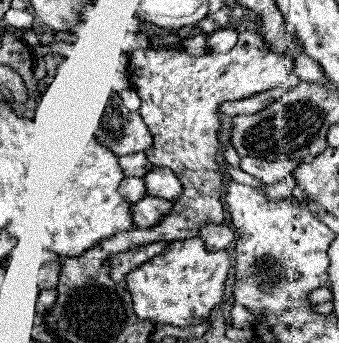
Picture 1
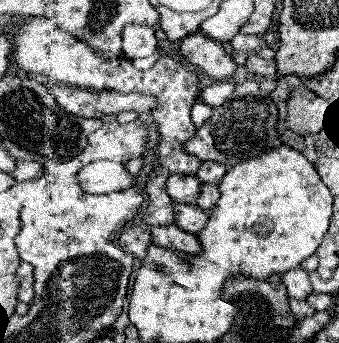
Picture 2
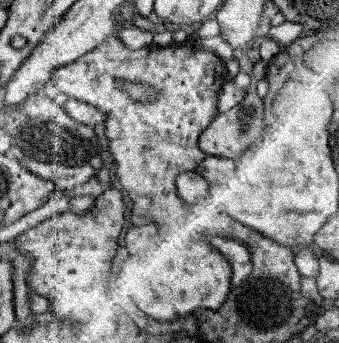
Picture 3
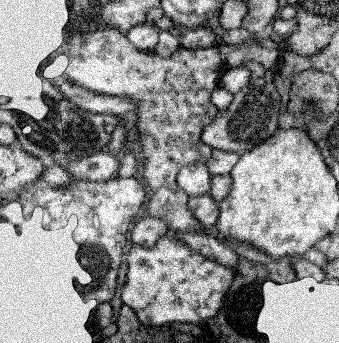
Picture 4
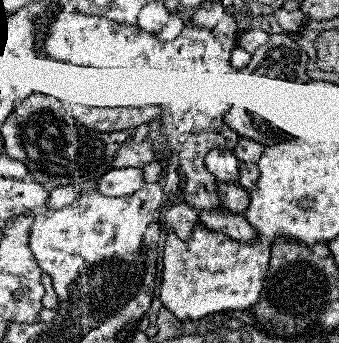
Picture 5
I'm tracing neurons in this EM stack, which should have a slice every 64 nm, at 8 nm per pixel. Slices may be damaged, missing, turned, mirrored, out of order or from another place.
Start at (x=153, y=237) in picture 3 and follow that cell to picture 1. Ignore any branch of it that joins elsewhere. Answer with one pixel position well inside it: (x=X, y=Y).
(x=218, y=237)

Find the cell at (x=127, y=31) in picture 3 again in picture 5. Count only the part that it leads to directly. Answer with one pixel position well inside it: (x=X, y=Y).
(x=153, y=18)

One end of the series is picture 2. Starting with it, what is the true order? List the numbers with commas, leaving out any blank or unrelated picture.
2, 5, 4, 1, 3

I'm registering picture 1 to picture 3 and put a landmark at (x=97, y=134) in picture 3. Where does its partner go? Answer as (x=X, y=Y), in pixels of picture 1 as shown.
(x=239, y=128)

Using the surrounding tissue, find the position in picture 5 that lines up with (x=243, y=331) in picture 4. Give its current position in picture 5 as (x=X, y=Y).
(x=282, y=312)

